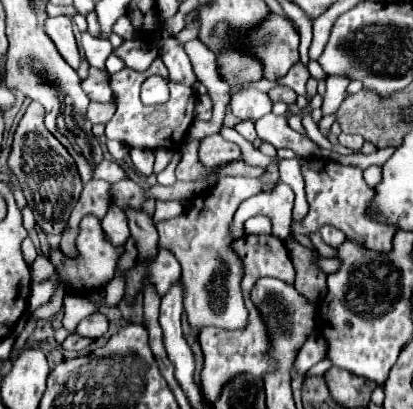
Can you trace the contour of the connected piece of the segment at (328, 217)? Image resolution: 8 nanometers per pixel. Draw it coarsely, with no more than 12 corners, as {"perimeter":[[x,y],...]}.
{"perimeter":[[302,158],[310,210],[292,234],[340,228],[390,250],[392,226],[366,216],[374,192],[360,168]]}

